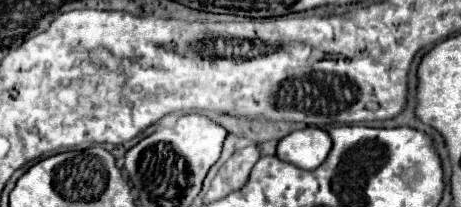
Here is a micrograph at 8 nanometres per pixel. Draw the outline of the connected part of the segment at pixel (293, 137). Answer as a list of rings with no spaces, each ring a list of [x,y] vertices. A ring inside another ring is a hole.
[[[304,128],[288,134],[278,142],[276,156],[288,164],[294,164],[304,170],[318,168],[330,154],[332,140],[330,134],[322,128]]]

